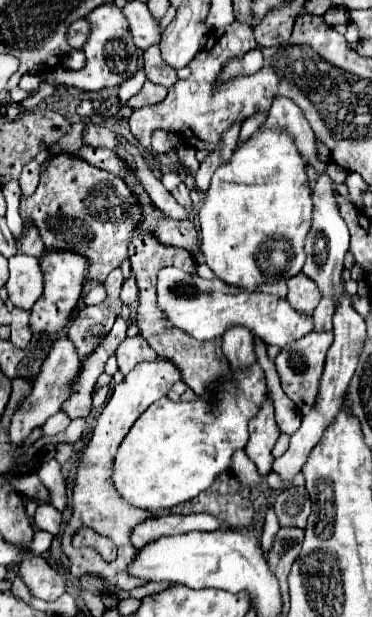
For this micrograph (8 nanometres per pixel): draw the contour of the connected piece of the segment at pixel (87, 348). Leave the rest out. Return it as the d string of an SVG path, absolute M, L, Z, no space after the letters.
M120 269L112 271L104 281L104 287L108 291L106 301L102 301L100 305L84 307L76 315L72 315L72 321L68 323L68 337L76 345L80 359L92 353L96 345L100 345L100 341L112 329L116 317L120 315L122 283L124 283L122 271Z

